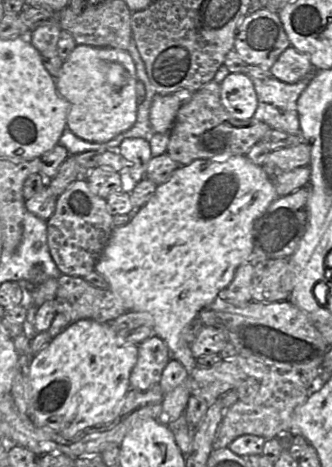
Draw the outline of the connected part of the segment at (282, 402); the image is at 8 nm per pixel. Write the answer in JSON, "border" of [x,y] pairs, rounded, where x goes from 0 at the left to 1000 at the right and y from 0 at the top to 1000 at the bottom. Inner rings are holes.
{"border":[[[816,790],[783,816],[780,839],[756,861],[717,857],[672,889],[639,951],[642,966],[681,959],[729,931],[771,931],[807,942],[873,925],[886,878],[940,837],[943,833],[928,833],[916,822],[904,797]]]}

